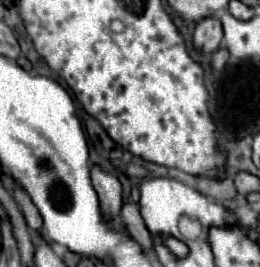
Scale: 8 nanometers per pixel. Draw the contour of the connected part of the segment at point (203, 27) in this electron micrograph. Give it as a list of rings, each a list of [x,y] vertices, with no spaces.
[[[208,16],[198,22],[194,30],[194,46],[202,52],[214,52],[222,44],[222,22],[216,16]]]

